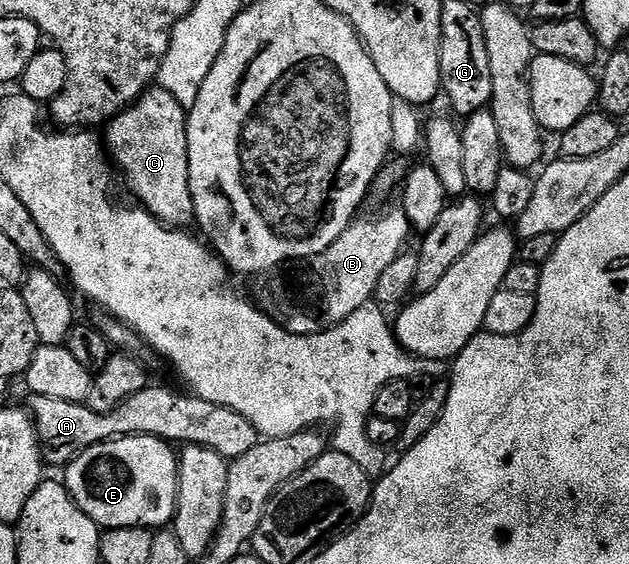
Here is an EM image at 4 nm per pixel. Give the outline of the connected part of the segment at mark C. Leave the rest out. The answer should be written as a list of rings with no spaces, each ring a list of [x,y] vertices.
[[[149,88],[135,104],[107,123],[105,130],[102,142],[107,157],[119,173],[124,173],[124,182],[132,189],[135,201],[170,228],[191,227],[196,213],[190,196],[186,107],[170,92]]]

